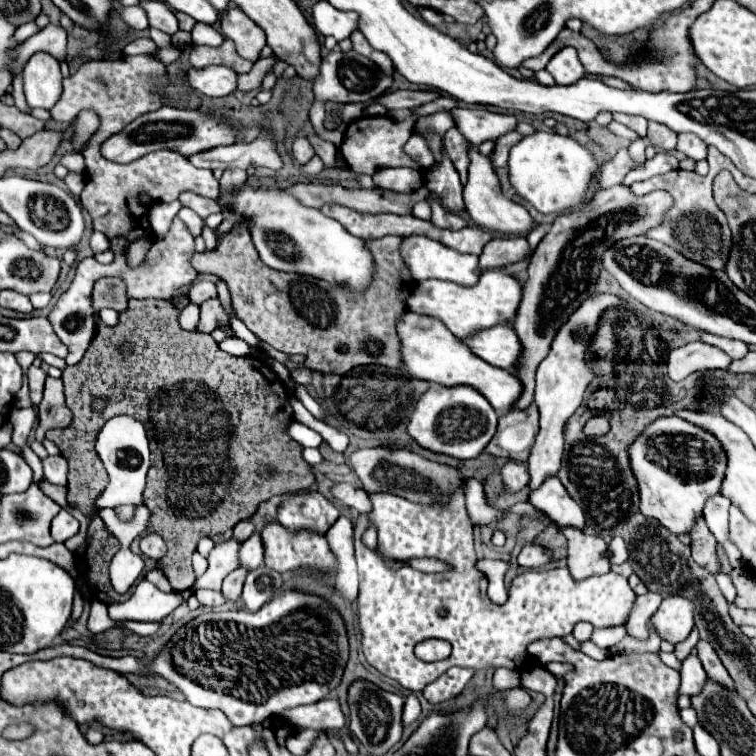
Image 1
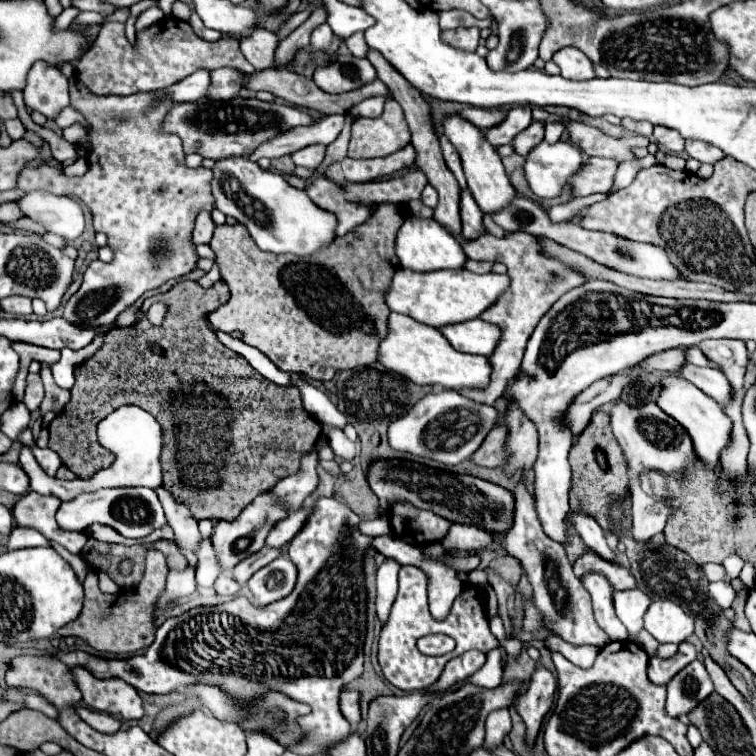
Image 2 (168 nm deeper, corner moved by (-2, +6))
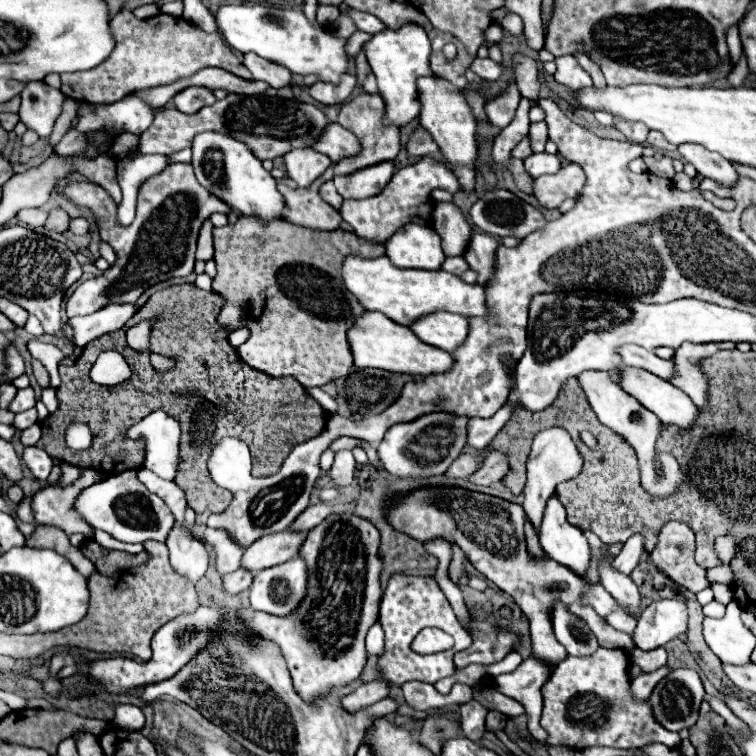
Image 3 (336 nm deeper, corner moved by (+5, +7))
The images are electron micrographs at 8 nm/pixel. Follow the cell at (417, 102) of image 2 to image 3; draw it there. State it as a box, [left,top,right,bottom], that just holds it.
[434,204,472,256]

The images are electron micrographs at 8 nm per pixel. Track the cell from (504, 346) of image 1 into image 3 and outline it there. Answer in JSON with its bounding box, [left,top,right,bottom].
[410,312,468,352]

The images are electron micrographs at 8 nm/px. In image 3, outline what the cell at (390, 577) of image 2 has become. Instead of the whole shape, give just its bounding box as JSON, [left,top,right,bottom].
[366,622,384,656]

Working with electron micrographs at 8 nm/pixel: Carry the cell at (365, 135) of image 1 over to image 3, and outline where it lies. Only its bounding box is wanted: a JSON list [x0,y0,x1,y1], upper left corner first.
[333,94,400,176]

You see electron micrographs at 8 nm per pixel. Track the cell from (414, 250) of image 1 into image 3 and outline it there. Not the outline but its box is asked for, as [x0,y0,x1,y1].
[386,224,444,270]

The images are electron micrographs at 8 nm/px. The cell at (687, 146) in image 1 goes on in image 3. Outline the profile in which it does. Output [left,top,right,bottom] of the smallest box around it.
[678,144,738,188]

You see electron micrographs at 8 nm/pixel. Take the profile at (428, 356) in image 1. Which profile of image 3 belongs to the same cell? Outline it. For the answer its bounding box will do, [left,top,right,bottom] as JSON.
[346,310,452,376]

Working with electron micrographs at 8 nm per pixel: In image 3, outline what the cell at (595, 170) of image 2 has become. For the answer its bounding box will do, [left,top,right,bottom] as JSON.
[532,164,584,208]

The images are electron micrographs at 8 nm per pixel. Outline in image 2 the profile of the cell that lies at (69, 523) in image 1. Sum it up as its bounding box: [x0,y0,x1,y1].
[55,487,167,539]

